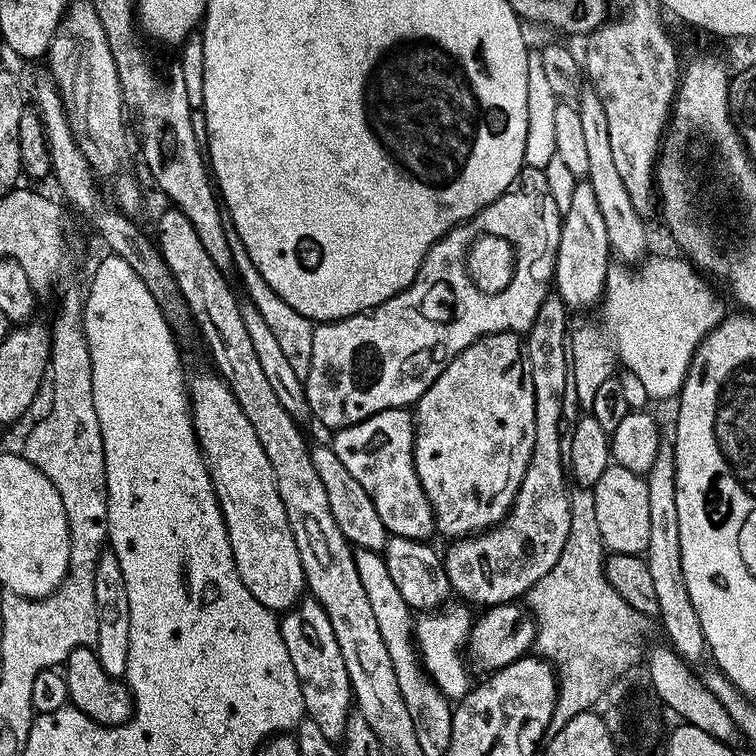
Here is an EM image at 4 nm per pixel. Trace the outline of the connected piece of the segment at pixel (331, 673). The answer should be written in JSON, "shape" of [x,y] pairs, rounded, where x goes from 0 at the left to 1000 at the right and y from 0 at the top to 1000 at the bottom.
{"shape":[[[382,808],[377,813],[381,816],[370,820],[370,837],[378,849],[378,860],[384,860],[384,876],[389,876],[389,886],[397,898],[406,951],[421,955],[421,966],[426,966],[434,979],[444,981],[454,975],[468,931],[458,876],[452,876],[452,860],[447,860],[447,849],[442,844],[442,828],[437,828],[437,817],[430,810],[397,808]]]}

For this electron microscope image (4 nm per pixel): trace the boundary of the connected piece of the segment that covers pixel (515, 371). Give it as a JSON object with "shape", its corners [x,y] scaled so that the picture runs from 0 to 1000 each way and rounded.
{"shape":[[[656,439],[651,444],[640,444],[628,450],[620,460],[611,463],[579,495],[579,500],[563,515],[548,536],[548,591],[545,604],[550,612],[550,626],[556,634],[558,648],[571,671],[574,693],[582,698],[593,712],[612,712],[620,706],[634,705],[661,692],[677,676],[677,665],[688,647],[690,632],[701,616],[701,606],[706,595],[706,500],[698,483],[696,455],[684,440]]]}

